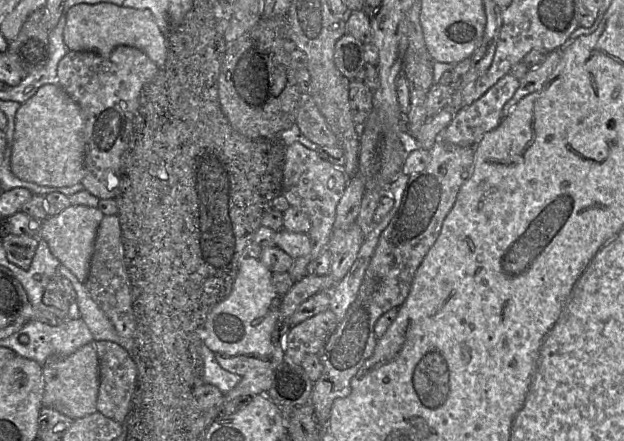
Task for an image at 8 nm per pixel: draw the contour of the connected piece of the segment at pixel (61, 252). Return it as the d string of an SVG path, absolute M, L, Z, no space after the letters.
M69 205L41 223L37 237L46 242L52 255L81 283L85 283L88 277L97 229L104 216L97 207Z

